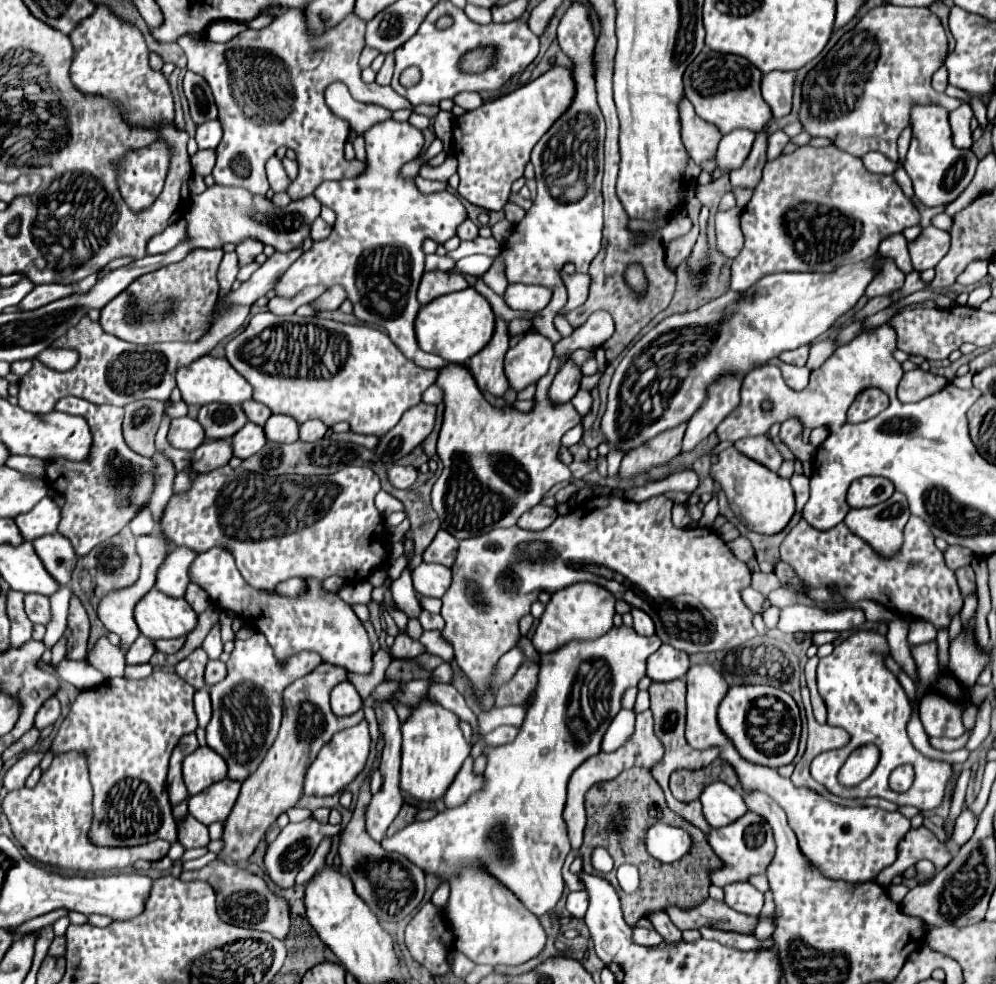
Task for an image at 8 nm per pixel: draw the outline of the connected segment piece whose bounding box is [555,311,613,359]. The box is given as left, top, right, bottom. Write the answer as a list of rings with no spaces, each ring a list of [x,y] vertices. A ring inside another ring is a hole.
[[[595,311],[585,325],[575,329],[569,337],[563,337],[555,345],[555,357],[567,357],[575,349],[597,349],[601,343],[605,343],[613,335],[613,319],[607,311]]]

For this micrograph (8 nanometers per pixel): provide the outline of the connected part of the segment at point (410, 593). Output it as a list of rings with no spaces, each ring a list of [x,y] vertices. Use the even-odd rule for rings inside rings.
[[[405,569],[399,579],[395,579],[391,583],[391,591],[393,591],[393,601],[399,609],[403,609],[409,617],[417,617],[421,607],[419,601],[415,599],[415,589],[411,583],[411,569]]]

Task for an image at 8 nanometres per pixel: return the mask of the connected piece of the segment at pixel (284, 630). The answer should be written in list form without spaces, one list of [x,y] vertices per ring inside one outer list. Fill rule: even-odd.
[[[221,547],[201,553],[189,567],[189,579],[205,589],[211,601],[217,601],[221,609],[237,611],[245,621],[261,631],[281,663],[293,657],[293,653],[317,651],[325,663],[345,667],[347,671],[361,675],[369,675],[373,671],[373,649],[367,631],[347,603],[343,603],[335,593],[321,591],[321,581],[309,579],[307,593],[297,599],[285,599],[257,591],[245,583],[235,567],[233,555]]]

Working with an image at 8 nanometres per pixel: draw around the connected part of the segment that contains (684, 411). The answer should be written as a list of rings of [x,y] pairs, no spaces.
[[[873,255],[863,263],[839,267],[831,273],[773,273],[769,277],[761,277],[761,281],[757,281],[749,293],[727,291],[695,311],[677,313],[663,319],[627,351],[613,373],[607,409],[601,419],[605,439],[611,443],[611,447],[629,453],[659,433],[687,423],[689,417],[693,417],[693,413],[699,409],[701,401],[705,401],[705,389],[709,389],[717,377],[725,377],[725,373],[741,373],[741,377],[745,377],[749,371],[765,365],[783,351],[815,341],[865,293],[865,287],[875,275],[871,263],[877,257],[879,255]]]

